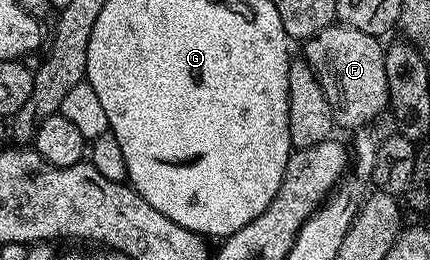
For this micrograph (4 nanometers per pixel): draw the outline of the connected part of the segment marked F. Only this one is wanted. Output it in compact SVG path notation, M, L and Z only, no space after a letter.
M332 25L321 29L321 33L306 40L302 47L302 58L321 85L331 122L336 128L363 127L373 122L382 111L384 114L388 110L383 64L385 47L376 36L357 33L357 29L342 25Z

